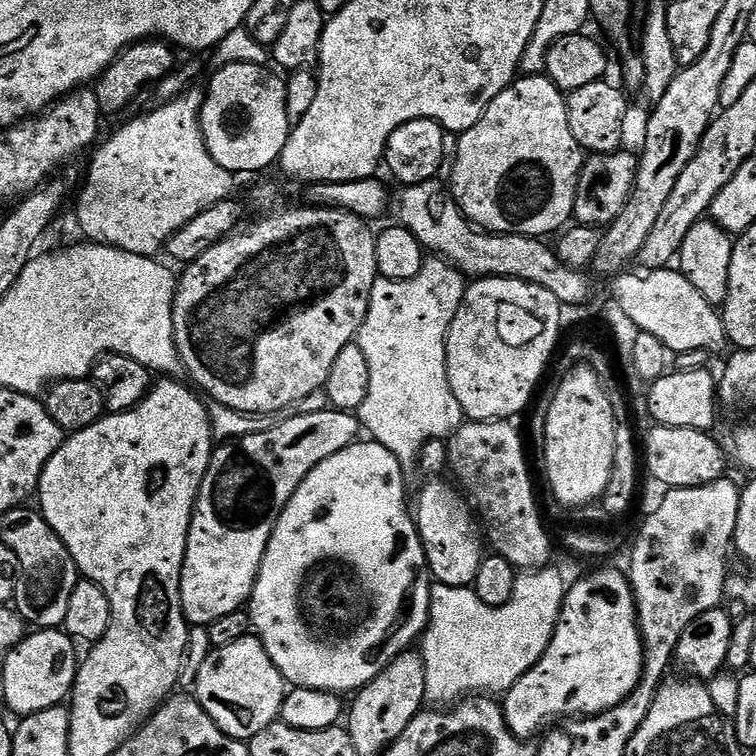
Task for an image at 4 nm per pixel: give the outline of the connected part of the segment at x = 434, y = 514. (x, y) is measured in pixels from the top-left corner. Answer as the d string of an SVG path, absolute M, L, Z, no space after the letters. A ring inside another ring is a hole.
M436 478L428 482L432 484L421 490L420 501L417 504L415 501L416 529L420 532L420 541L424 547L424 556L428 559L431 579L451 588L467 588L475 585L478 566L486 555L486 548L482 543L482 528L474 515L473 505L455 487L452 489L442 481L443 479Z

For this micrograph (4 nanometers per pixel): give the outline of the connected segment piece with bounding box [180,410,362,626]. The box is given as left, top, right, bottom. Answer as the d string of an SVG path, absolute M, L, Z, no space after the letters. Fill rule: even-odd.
M325 410L318 414L302 414L281 419L269 432L244 436L241 440L224 442L213 451L212 461L190 522L190 534L186 542L186 558L180 579L180 601L184 617L192 626L207 626L241 611L252 599L252 591L270 542L270 534L294 490L302 486L306 474L314 470L326 458L346 450L357 443L362 425L351 412Z

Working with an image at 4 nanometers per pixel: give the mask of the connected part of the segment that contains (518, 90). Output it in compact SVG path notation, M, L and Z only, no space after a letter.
M521 75L513 80L512 85L493 98L490 106L482 114L482 118L470 130L459 133L456 144L456 161L452 164L452 188L450 195L456 204L464 211L467 220L471 220L475 227L486 232L497 232L498 234L518 234L519 236L534 236L537 238L548 238L548 235L559 233L573 219L572 211L576 201L576 191L580 181L580 171L586 159L586 153L581 148L578 138L570 131L570 118L568 117L568 102L565 93L552 85L547 75L538 76Z

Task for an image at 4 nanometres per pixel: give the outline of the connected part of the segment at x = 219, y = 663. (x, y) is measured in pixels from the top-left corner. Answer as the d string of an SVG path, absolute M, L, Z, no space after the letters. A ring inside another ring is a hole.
M249 634L238 638L238 642L230 642L230 646L213 648L209 652L206 662L200 664L194 695L225 734L250 742L259 732L280 720L286 681L278 666L270 662L270 654L266 654L260 637Z

